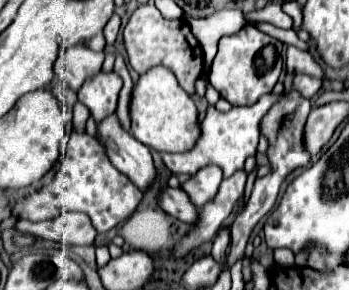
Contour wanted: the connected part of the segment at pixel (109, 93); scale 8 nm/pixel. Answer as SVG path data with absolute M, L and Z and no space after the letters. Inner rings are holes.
M99 72L91 82L87 82L87 86L83 86L83 90L79 90L77 96L79 102L91 110L93 120L101 122L107 116L115 114L121 88L123 88L123 80L115 72L111 74Z

